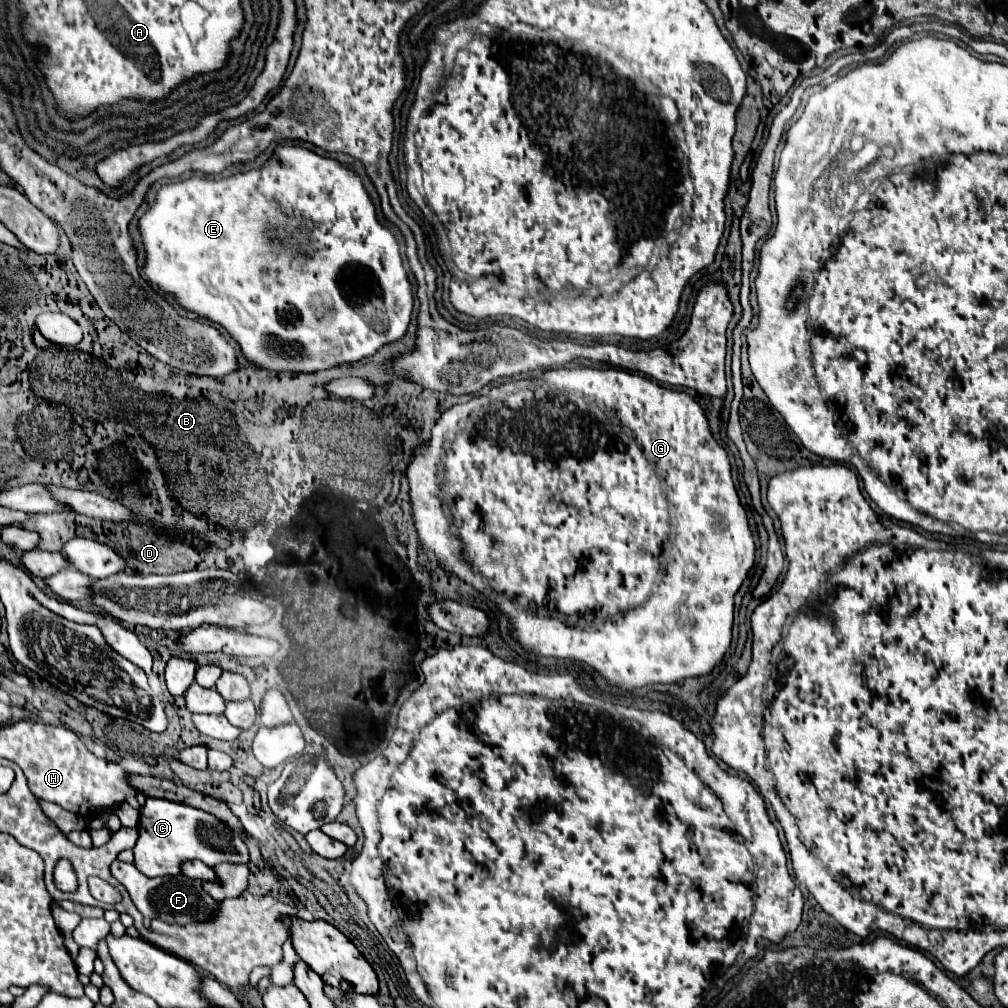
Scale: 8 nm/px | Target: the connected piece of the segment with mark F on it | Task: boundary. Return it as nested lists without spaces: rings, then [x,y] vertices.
[[[114,860],[110,866],[112,876],[128,890],[134,906],[144,914],[146,922],[150,918],[160,918],[164,922],[172,924],[188,924],[196,920],[206,920],[212,916],[212,908],[216,908],[216,902],[198,886],[196,880],[190,880],[186,876],[164,876],[164,878],[148,878],[140,870],[134,868],[134,864]]]

